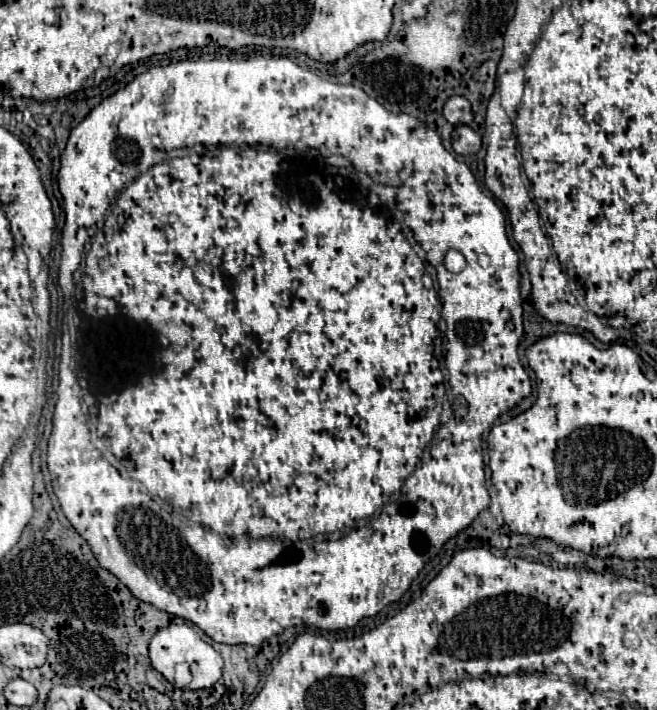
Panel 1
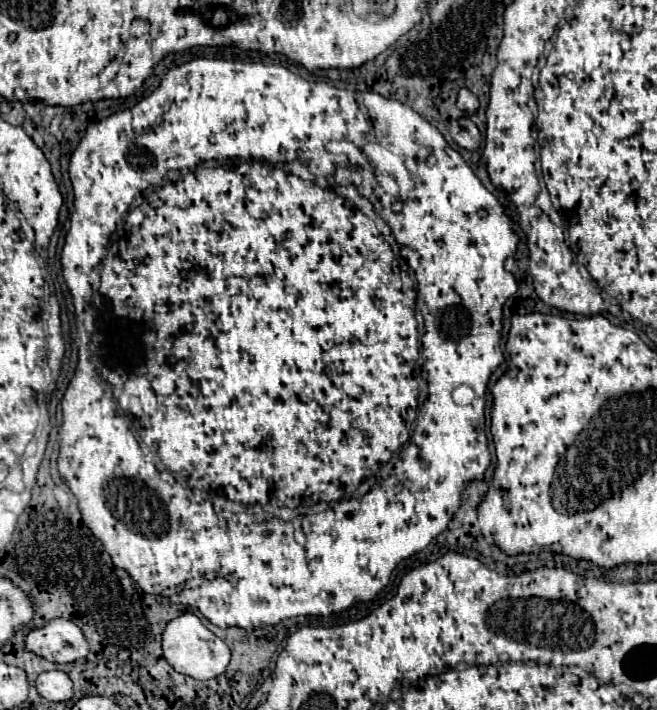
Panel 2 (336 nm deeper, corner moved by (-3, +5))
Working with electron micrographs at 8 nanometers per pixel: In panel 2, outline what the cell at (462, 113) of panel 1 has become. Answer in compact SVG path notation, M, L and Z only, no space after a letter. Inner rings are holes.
M462 88L460 92L458 92L458 102L456 102L456 106L460 108L460 110L464 110L466 114L472 114L472 112L476 112L479 108L478 98L468 90L468 88Z

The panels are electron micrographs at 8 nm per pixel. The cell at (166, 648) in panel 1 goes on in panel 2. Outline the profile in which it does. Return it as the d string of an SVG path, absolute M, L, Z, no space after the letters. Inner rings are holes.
M192 612L180 614L178 618L170 620L164 634L162 634L162 648L164 648L164 658L168 664L186 676L192 676L194 680L210 680L220 676L228 662L230 662L230 648L226 646L224 640L214 636Z

